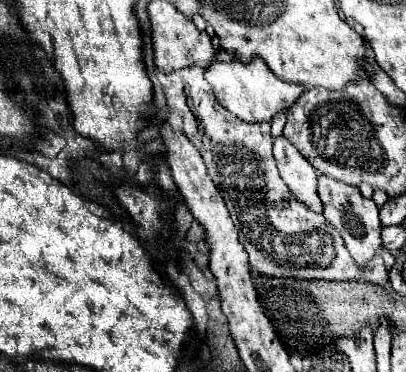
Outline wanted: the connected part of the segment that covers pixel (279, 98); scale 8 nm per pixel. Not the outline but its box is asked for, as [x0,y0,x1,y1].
[206,57,304,123]

